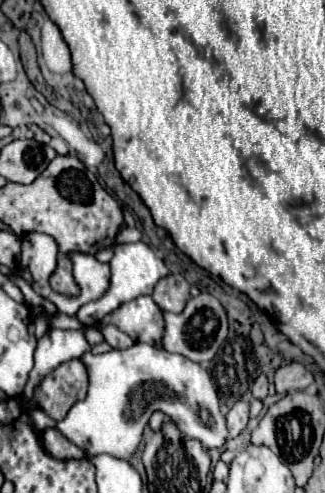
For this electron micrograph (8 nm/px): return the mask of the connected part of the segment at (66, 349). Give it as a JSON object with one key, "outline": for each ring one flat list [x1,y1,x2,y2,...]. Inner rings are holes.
{"outline":[[49,329,35,349,35,367,29,373,29,381,25,385,25,399,31,409,37,409,37,403,33,403,33,391,37,389,37,383,49,375,55,367,61,363,67,363,71,359,79,359,83,353,87,353,91,347,85,341,85,329]]}

